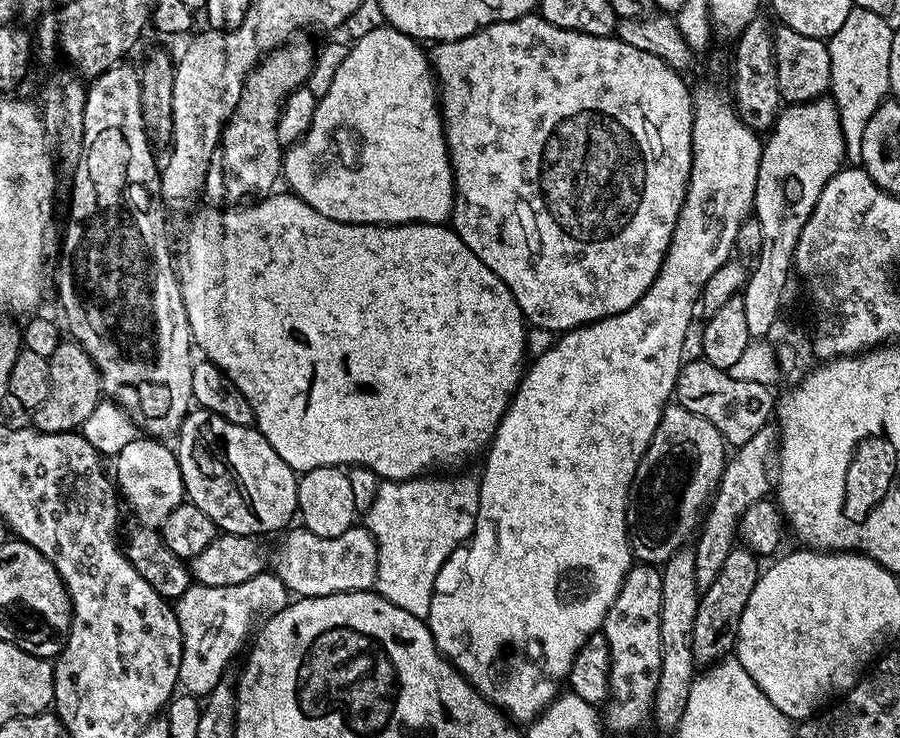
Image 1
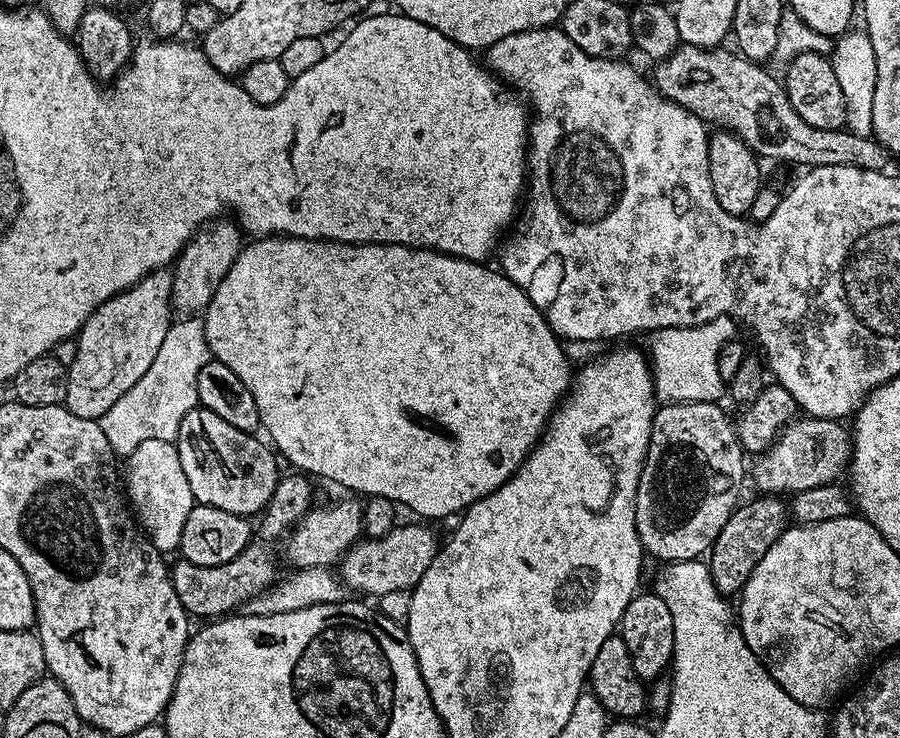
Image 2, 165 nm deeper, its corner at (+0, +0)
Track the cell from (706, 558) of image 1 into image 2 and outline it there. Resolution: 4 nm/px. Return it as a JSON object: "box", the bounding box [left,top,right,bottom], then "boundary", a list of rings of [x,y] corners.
{"box":[750,414,852,494],"boundary":[[[804,414],[793,419],[755,460],[756,465],[750,468],[750,480],[764,494],[784,494],[784,491],[795,494],[814,486],[835,484],[849,471],[852,463],[852,433],[839,420],[818,420]]]}

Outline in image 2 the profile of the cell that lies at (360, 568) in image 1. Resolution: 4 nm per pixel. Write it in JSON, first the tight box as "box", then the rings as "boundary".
{"box":[338,522,438,598],"boundary":[[[424,522],[416,523],[420,524],[402,525],[403,523],[401,523],[399,526],[392,528],[384,537],[361,538],[357,540],[351,550],[340,558],[338,565],[338,575],[345,587],[353,593],[361,592],[361,594],[356,594],[364,598],[372,598],[368,596],[388,596],[391,592],[399,594],[415,588],[418,581],[422,578],[422,574],[426,574],[426,566],[430,566],[430,562],[434,562],[438,551],[436,536],[427,528],[429,525]]]}

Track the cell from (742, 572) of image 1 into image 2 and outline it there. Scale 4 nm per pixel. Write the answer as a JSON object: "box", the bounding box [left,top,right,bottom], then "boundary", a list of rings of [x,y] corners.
{"box":[706,494,790,598],"boundary":[[[760,494],[757,497],[757,500],[745,499],[733,510],[726,526],[722,526],[722,534],[718,534],[706,556],[716,591],[725,598],[735,597],[744,591],[744,584],[750,578],[754,566],[762,562],[766,550],[774,546],[774,542],[790,524],[789,505],[785,501],[783,504],[779,495]]]}

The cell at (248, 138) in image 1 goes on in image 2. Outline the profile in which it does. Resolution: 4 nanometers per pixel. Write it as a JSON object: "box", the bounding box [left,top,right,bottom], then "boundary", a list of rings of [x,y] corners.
{"box":[172,219,242,314],"boundary":[[[217,219],[209,222],[192,235],[186,247],[180,251],[180,255],[174,261],[172,274],[172,306],[180,314],[200,314],[208,307],[210,298],[214,298],[214,290],[226,278],[230,266],[238,258],[242,247],[242,229],[239,223],[231,219]]]}

